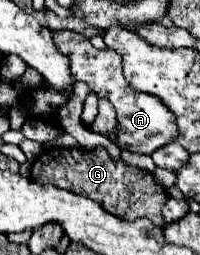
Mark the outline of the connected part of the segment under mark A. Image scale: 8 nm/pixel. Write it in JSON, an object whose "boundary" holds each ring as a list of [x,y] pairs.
{"boundary":[[[59,30],[53,32],[55,46],[67,54],[71,60],[71,72],[75,80],[83,80],[89,84],[93,92],[97,92],[99,98],[109,98],[111,104],[117,110],[117,130],[119,130],[119,142],[137,154],[153,154],[157,148],[165,146],[167,142],[173,142],[177,136],[175,128],[175,116],[171,116],[171,110],[157,98],[145,92],[135,92],[131,84],[127,84],[121,68],[121,56],[107,48],[107,50],[95,50],[89,40],[85,40],[77,32]]]}

